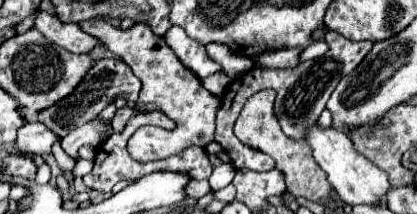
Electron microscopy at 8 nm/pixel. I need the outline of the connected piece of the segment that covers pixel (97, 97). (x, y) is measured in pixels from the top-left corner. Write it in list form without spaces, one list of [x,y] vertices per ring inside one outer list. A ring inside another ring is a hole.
[[[98,60],[96,66],[86,74],[86,78],[74,90],[74,94],[70,94],[62,102],[54,104],[50,110],[42,110],[38,116],[38,122],[46,124],[50,130],[54,130],[54,134],[64,138],[72,130],[72,126],[82,126],[82,124],[94,120],[116,98],[136,102],[138,92],[140,92],[140,80],[134,76],[134,72],[130,70],[130,66],[126,62],[122,62],[122,60]]]

